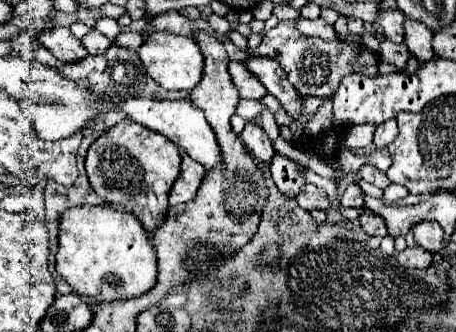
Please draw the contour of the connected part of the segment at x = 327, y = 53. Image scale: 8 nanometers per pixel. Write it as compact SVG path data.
M293 20L279 22L275 28L265 32L261 44L255 50L241 50L227 38L225 38L225 48L227 48L229 58L233 62L245 62L247 58L255 58L255 56L277 60L281 64L281 68L285 70L289 82L295 84L297 90L303 96L329 98L339 88L339 82L351 72L361 72L361 74L367 74L367 76L379 74L377 54L367 50L363 44L353 44L353 42L349 44L349 42L343 42L343 40L325 42L325 40L319 40L319 38L307 38L305 34L299 34L297 22L293 22Z

